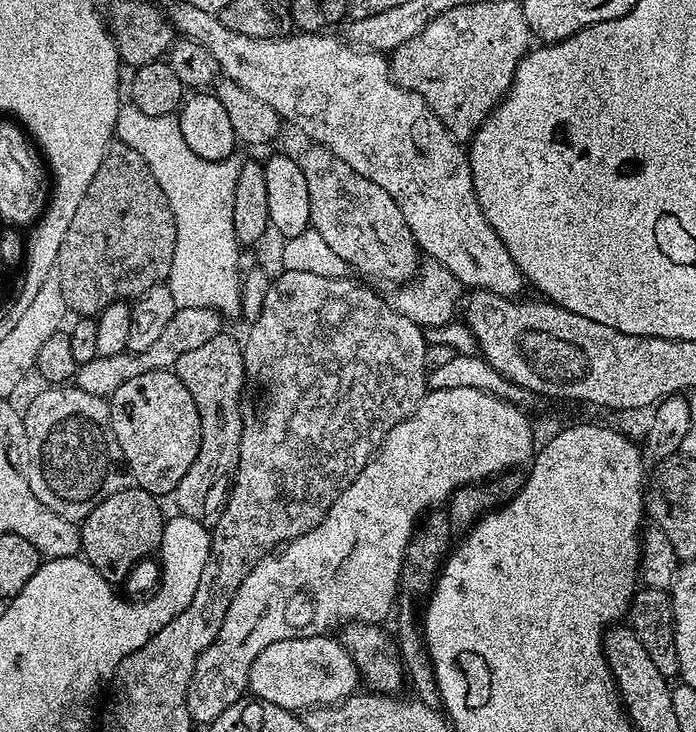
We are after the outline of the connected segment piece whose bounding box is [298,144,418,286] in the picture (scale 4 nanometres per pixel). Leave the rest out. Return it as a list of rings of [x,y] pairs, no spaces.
[[[320,144],[308,146],[304,153],[299,153],[298,159],[302,174],[306,174],[306,187],[310,190],[310,226],[322,234],[330,250],[334,250],[334,254],[338,254],[338,258],[342,258],[342,262],[346,262],[349,269],[365,281],[381,280],[384,284],[399,286],[413,279],[418,271],[418,249],[416,239],[410,234],[410,226],[406,226],[406,218],[402,218],[402,210],[398,210],[398,202],[394,202],[382,186],[374,186],[374,182],[370,182],[370,178],[362,178],[358,170],[350,170],[338,154]]]

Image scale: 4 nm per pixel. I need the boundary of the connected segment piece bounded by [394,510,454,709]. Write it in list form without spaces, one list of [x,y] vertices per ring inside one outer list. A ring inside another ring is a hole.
[[[433,510],[421,519],[417,529],[412,533],[412,540],[408,544],[408,549],[404,552],[404,565],[400,571],[400,586],[398,589],[398,616],[400,621],[396,624],[394,640],[398,645],[398,655],[401,665],[406,673],[407,679],[412,680],[412,688],[415,699],[421,700],[426,706],[439,709],[440,691],[434,678],[432,660],[428,656],[428,651],[424,647],[421,627],[418,625],[418,616],[412,613],[412,603],[416,599],[427,597],[432,591],[432,585],[436,583],[437,576],[440,575],[440,566],[444,563],[450,549],[454,544],[454,533],[450,526],[450,518],[447,511]]]

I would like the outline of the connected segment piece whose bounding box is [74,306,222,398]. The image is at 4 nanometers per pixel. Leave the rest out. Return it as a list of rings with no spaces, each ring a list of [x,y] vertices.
[[[202,306],[177,308],[174,318],[170,318],[170,323],[166,325],[166,330],[162,330],[162,335],[146,350],[141,352],[125,350],[113,356],[97,355],[90,362],[79,365],[74,377],[75,387],[86,390],[86,394],[108,398],[114,390],[118,390],[118,386],[122,386],[122,382],[130,382],[130,378],[138,378],[138,374],[175,369],[182,354],[187,354],[189,350],[210,342],[210,338],[221,335],[220,323],[222,323],[220,313],[212,308]]]

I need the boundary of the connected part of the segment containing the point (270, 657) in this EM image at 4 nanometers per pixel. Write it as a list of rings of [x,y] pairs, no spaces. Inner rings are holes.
[[[325,634],[266,646],[266,650],[254,658],[254,666],[248,675],[248,692],[257,700],[265,700],[294,713],[348,699],[357,691],[356,684],[361,683],[360,673],[343,643],[332,638]]]

